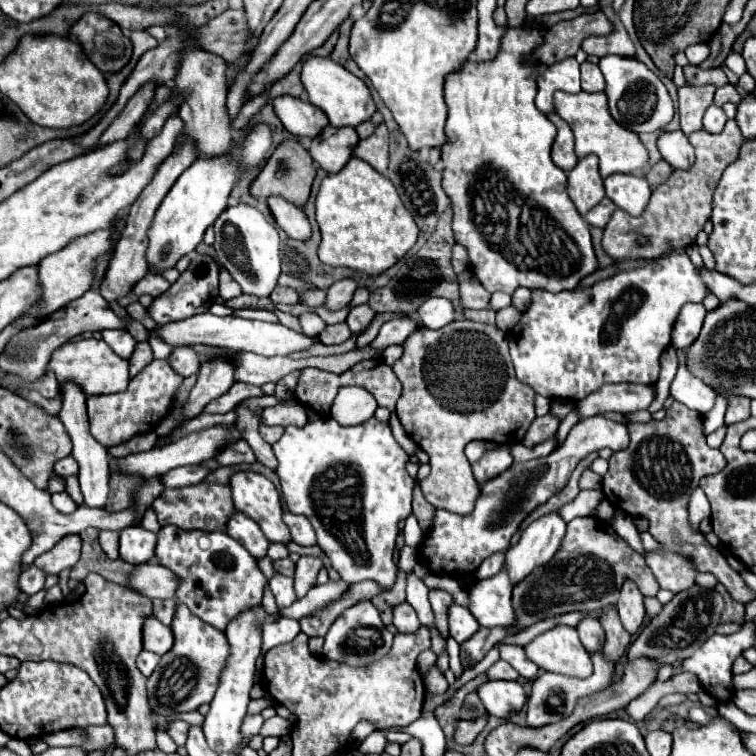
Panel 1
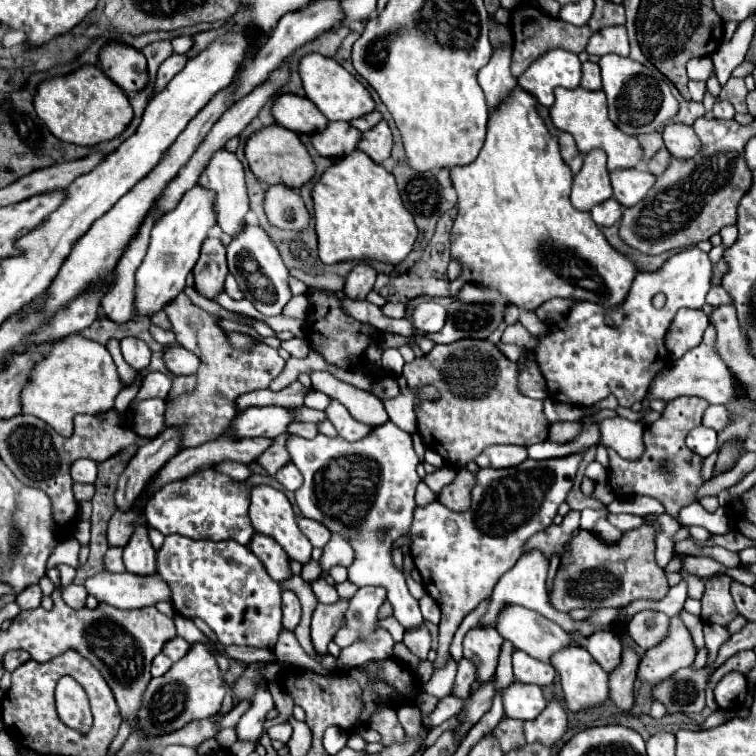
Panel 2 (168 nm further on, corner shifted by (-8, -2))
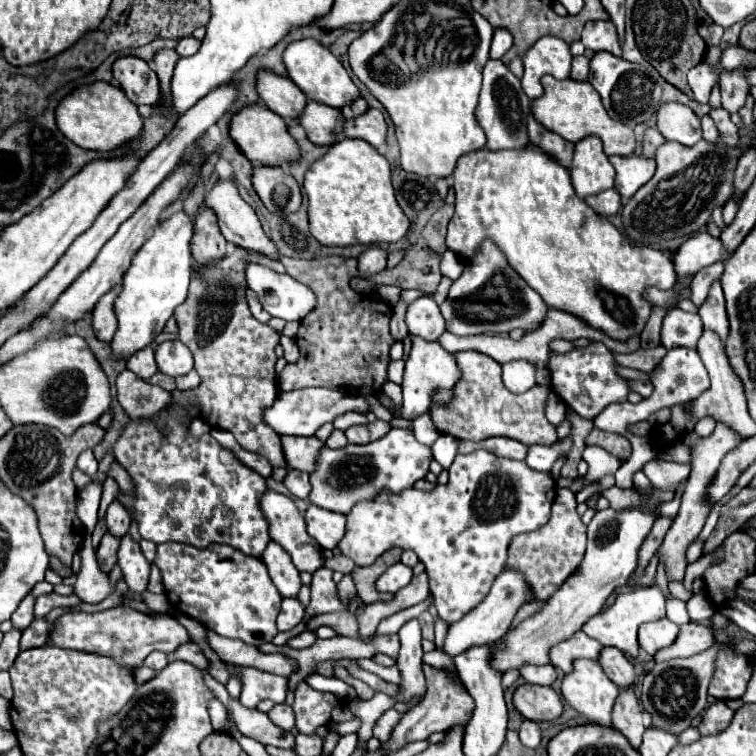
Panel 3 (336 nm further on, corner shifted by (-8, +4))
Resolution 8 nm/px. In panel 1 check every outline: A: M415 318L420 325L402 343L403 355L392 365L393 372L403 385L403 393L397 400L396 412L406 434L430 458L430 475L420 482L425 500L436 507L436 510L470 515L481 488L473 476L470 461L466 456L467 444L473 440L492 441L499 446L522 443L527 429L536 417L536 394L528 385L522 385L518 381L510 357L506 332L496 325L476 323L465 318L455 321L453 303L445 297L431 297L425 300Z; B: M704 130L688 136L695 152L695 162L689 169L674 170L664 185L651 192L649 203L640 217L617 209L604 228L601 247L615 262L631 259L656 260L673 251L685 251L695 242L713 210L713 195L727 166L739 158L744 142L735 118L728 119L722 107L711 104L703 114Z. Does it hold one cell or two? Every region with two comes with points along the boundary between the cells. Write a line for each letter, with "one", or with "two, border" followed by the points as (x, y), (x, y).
A: two, border (454, 321), (444, 324), (439, 328), (428, 328), (424, 324), (420, 324)
B: two, border (728, 119), (724, 127), (717, 133), (703, 130)

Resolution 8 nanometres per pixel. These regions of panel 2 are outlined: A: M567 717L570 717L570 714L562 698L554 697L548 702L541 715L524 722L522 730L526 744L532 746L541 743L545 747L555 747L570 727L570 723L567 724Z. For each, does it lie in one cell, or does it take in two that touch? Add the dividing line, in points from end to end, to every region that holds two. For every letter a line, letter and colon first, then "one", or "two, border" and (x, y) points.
A: one

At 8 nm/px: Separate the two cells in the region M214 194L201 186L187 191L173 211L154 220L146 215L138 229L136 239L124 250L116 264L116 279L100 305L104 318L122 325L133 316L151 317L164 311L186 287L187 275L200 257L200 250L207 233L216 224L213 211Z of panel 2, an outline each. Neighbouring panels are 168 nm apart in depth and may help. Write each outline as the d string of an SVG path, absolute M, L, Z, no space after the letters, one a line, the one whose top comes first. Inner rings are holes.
M201 186L187 191L173 211L154 222L150 242L143 262L135 273L133 316L151 317L164 311L186 287L187 275L200 257L200 250L207 233L216 224L213 211L214 194Z
M146 215L136 239L130 242L116 264L116 279L100 305L104 318L110 319L112 323L122 325L133 317L135 273L147 253L154 222L154 216Z

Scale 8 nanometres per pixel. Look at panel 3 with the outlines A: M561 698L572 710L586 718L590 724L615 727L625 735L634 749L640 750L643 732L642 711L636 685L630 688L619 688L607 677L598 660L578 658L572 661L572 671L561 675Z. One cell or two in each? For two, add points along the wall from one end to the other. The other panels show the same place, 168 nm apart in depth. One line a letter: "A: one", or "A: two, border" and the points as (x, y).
A: two, border (620, 688), (610, 713), (612, 725)

